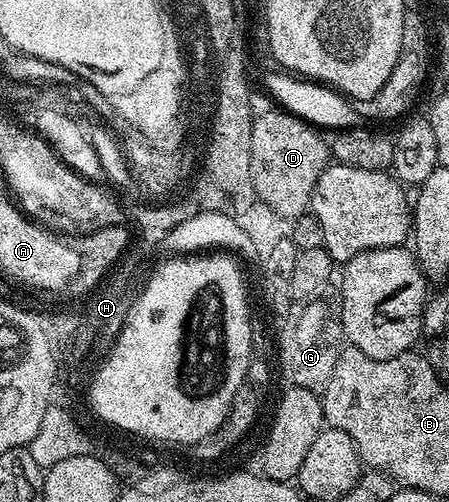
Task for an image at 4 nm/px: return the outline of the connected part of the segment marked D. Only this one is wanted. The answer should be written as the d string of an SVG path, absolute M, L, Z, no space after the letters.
M278 107L268 110L267 113L259 112L255 116L252 123L252 187L258 198L282 219L293 219L309 210L310 196L314 194L316 183L326 166L331 164L331 146L328 141L326 146L326 141L321 135L323 136L310 123Z

